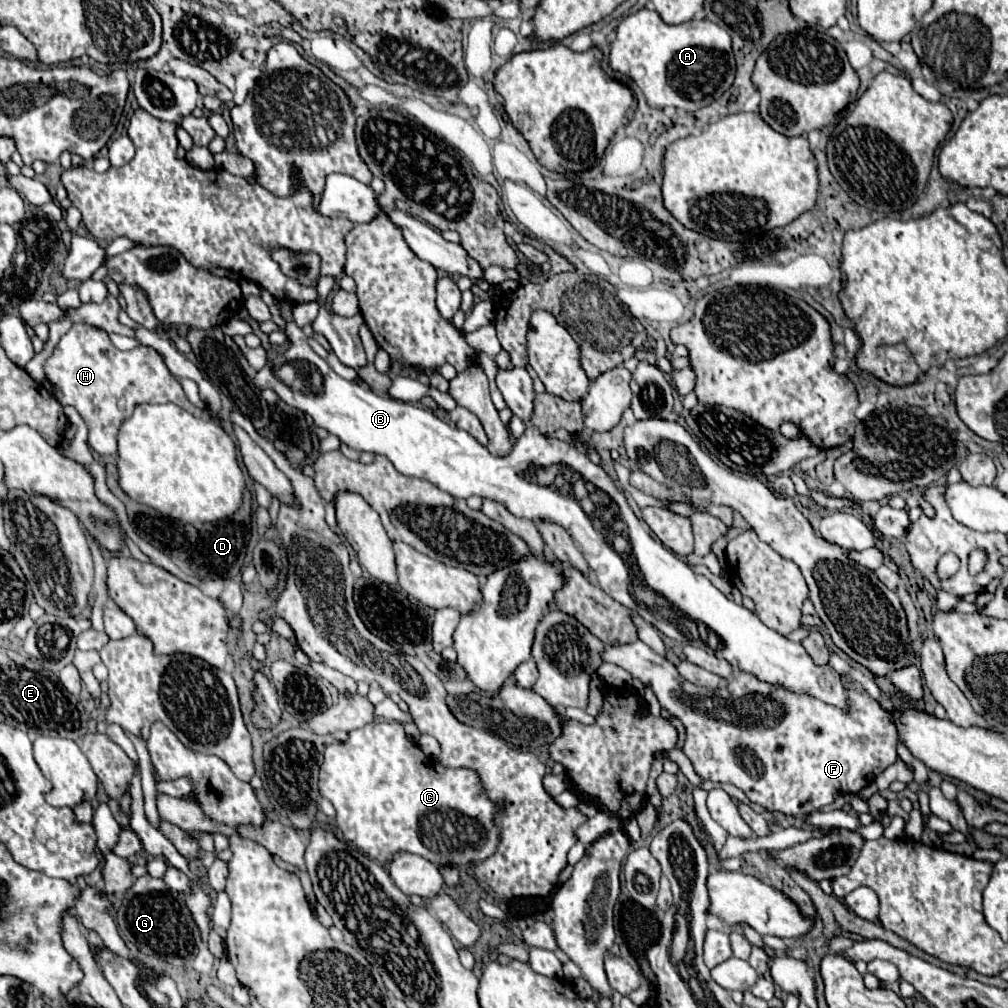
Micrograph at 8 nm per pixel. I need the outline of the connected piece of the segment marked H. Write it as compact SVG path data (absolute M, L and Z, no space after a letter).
M74 323L70 327L70 331L54 347L44 371L58 387L54 397L62 405L72 405L84 419L88 427L88 445L100 455L116 455L118 429L140 403L176 403L194 417L204 415L204 409L198 409L186 399L182 385L152 347L120 351L112 345L104 329L86 323Z

